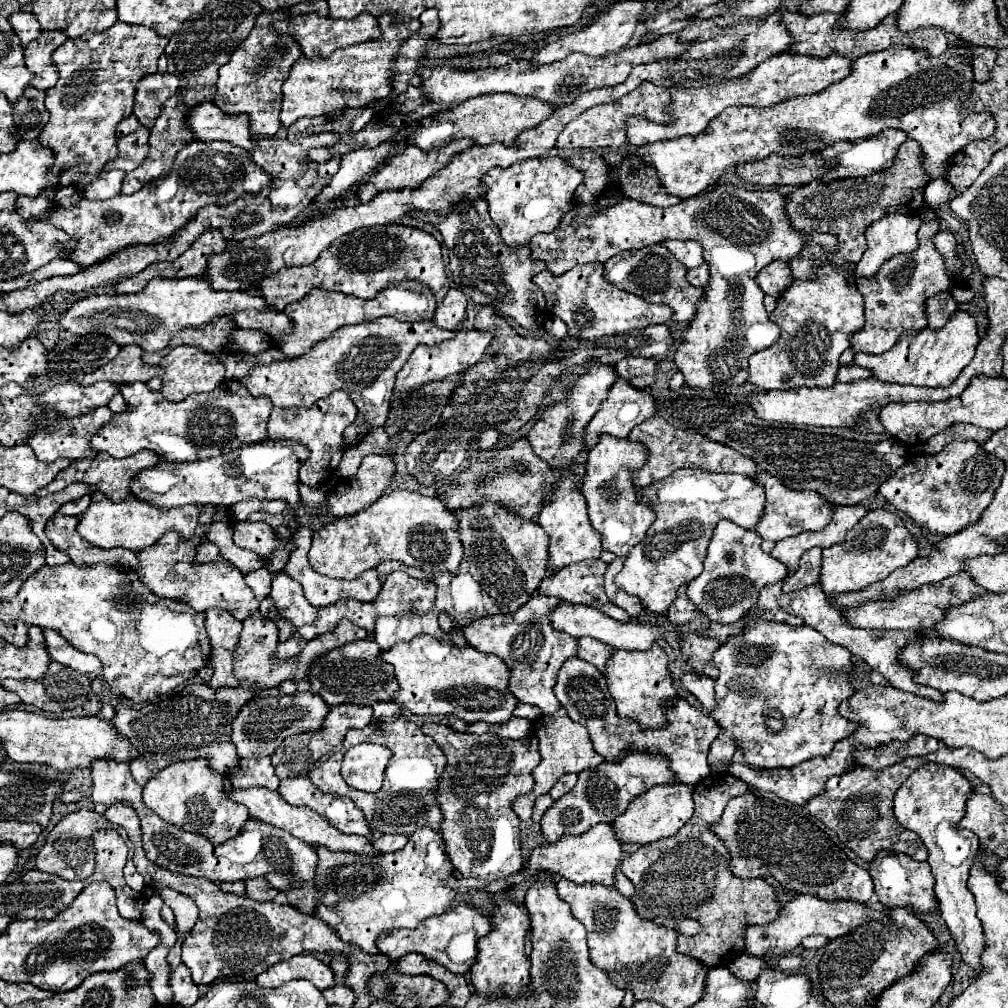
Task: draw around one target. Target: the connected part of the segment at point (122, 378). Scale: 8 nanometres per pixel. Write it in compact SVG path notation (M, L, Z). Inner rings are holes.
M128 345L122 347L110 363L86 375L84 383L90 385L96 381L112 381L116 385L126 385L134 381L148 381L154 375L158 375L158 367L150 367L142 361L142 349L138 345Z

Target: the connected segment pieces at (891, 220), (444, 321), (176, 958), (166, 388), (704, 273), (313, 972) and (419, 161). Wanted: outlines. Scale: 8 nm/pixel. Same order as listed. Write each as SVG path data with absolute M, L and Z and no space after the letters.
M888 213L866 229L868 249L856 265L856 277L874 277L884 261L898 253L912 253L918 245L916 233L922 219L918 215Z
M450 289L448 299L438 303L436 315L432 321L442 329L452 329L464 319L464 315L466 315L466 295L458 289Z
M182 937L176 941L172 951L168 953L168 963L172 967L170 987L174 991L174 1005L176 1007L190 1007L192 1003L198 1001L198 985L192 981L190 969L180 959L180 945L182 945Z
M190 345L172 349L161 365L166 367L168 376L161 376L163 382L160 392L168 401L182 401L192 393L212 391L224 375L224 365L216 355Z
M706 263L696 267L696 269L690 269L686 273L686 281L690 285L694 285L694 287L704 287L708 283L708 279L710 279L710 273L708 273L708 265Z
M314 955L290 957L288 961L276 963L276 965L272 965L270 969L266 969L264 973L260 973L256 977L260 987L280 987L282 983L292 981L292 979L308 979L320 991L324 991L324 989L334 985L332 969L328 969L328 965L324 965Z
M406 147L402 153L394 153L388 161L372 175L366 183L362 183L356 191L362 203L368 203L380 191L396 191L396 189L416 189L420 183L442 169L442 163L436 163L428 157L426 151L418 147Z

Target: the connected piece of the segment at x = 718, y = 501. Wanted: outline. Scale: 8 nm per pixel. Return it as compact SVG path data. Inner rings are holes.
M680 469L664 481L654 481L652 485L642 487L640 503L654 509L656 521L650 525L644 541L630 549L630 555L624 559L624 569L616 575L614 583L622 591L640 597L646 611L662 613L676 599L678 587L700 575L708 541L718 521L730 519L744 529L754 529L764 513L766 499L764 489L750 477Z

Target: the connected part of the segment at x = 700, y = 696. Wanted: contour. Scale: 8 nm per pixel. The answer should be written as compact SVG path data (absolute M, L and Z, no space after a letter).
M684 673L681 681L686 693L692 693L706 709L714 709L714 679L700 673Z

